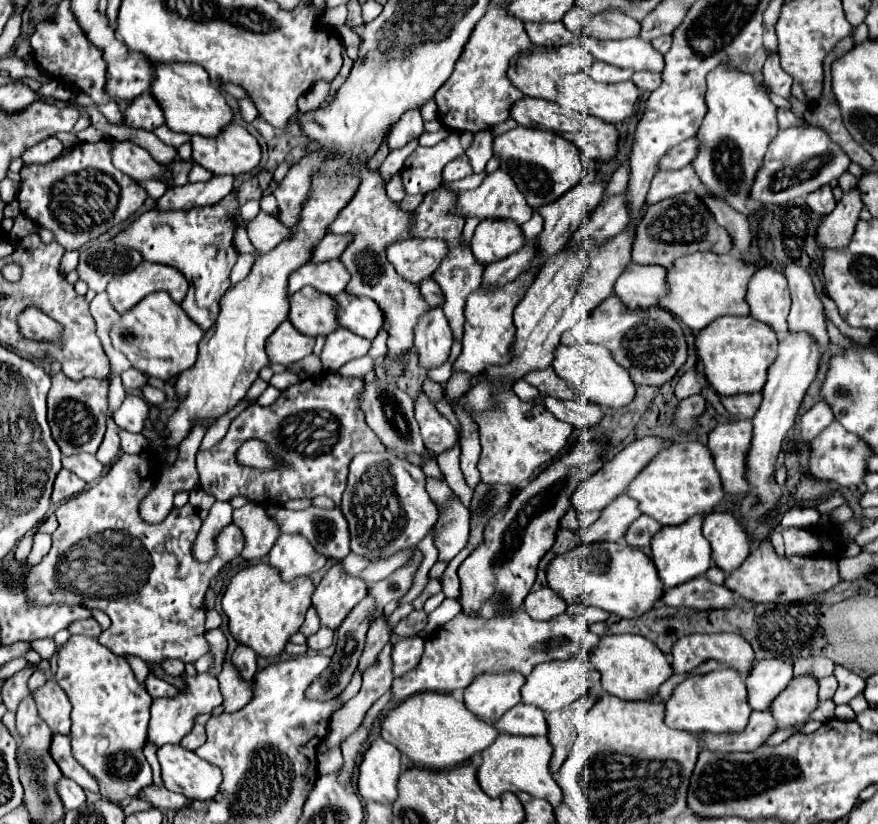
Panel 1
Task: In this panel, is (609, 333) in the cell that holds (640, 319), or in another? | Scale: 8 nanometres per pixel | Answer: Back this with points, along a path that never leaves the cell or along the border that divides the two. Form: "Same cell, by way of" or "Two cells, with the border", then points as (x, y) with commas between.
Same cell, by way of (624, 326)

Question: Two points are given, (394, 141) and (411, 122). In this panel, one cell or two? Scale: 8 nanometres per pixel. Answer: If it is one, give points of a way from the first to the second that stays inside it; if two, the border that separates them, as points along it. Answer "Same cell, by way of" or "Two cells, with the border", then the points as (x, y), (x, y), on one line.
Same cell, by way of (402, 132)

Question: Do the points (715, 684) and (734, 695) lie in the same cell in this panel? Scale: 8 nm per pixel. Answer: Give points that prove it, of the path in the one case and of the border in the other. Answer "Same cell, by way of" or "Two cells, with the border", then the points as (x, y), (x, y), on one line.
Same cell, by way of (720, 696)

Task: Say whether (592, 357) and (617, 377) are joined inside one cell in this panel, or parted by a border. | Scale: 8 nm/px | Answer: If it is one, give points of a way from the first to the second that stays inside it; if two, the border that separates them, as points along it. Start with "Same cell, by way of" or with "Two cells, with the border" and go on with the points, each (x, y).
Same cell, by way of (607, 365)

